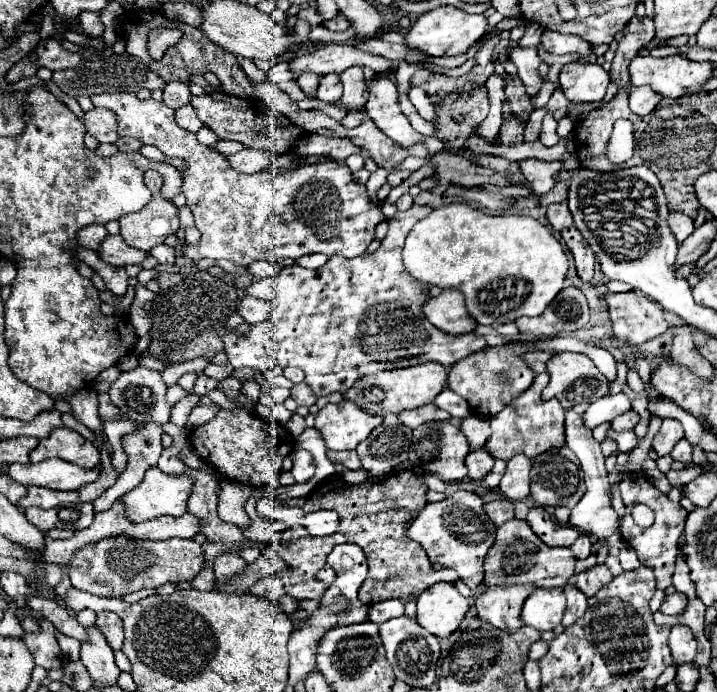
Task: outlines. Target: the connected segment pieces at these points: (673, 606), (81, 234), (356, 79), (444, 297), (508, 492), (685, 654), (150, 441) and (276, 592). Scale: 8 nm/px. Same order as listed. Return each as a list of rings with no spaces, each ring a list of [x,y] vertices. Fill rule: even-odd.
[[[676,591],[676,593],[672,593],[672,595],[668,595],[664,599],[660,611],[666,613],[666,615],[678,615],[678,613],[682,613],[686,609],[686,603],[688,603],[688,597],[684,593]]]
[[[86,225],[86,227],[82,227],[80,231],[78,231],[78,235],[76,235],[76,241],[82,245],[82,247],[86,247],[86,249],[92,249],[92,251],[96,251],[96,247],[100,247],[100,243],[104,241],[104,237],[108,235],[108,231],[104,229],[104,225]]]
[[[354,65],[346,71],[342,71],[340,81],[344,85],[344,95],[342,95],[340,103],[348,109],[364,107],[364,103],[368,101],[368,83],[364,79],[364,69]]]
[[[444,289],[440,297],[432,297],[424,305],[424,315],[434,327],[450,335],[466,335],[476,331],[478,327],[478,323],[466,309],[464,295],[452,289]]]
[[[516,455],[512,461],[508,461],[506,473],[500,481],[500,493],[512,501],[526,499],[530,495],[530,469],[532,461],[526,455]]]
[[[676,625],[670,631],[668,637],[668,647],[672,651],[672,657],[682,665],[682,663],[690,663],[696,655],[696,639],[692,635],[692,631],[684,625]]]
[[[148,423],[144,427],[144,431],[138,431],[138,433],[132,433],[132,435],[126,435],[122,437],[122,447],[128,455],[128,467],[126,471],[120,475],[118,483],[112,485],[108,491],[104,491],[92,505],[94,505],[94,511],[100,513],[100,511],[106,511],[112,507],[112,503],[122,497],[124,493],[132,491],[138,483],[140,483],[140,477],[144,477],[144,473],[154,467],[160,459],[160,453],[162,453],[162,443],[160,443],[160,435],[162,435],[162,427],[156,425],[156,423]]]
[[[272,575],[272,577],[264,577],[264,579],[256,581],[250,587],[250,593],[258,595],[258,597],[266,597],[268,601],[278,601],[284,595],[284,587],[282,587],[280,577]]]

